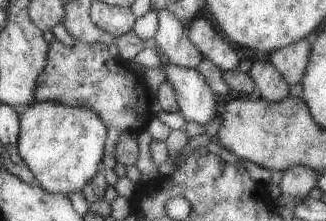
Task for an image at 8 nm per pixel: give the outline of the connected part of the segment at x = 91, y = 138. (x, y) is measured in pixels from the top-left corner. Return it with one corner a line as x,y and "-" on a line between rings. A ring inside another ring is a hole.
45,101
27,105
19,114
20,132
16,144
23,164
27,165
38,183
55,194
71,194
97,174
103,158
107,127
101,117
86,106

